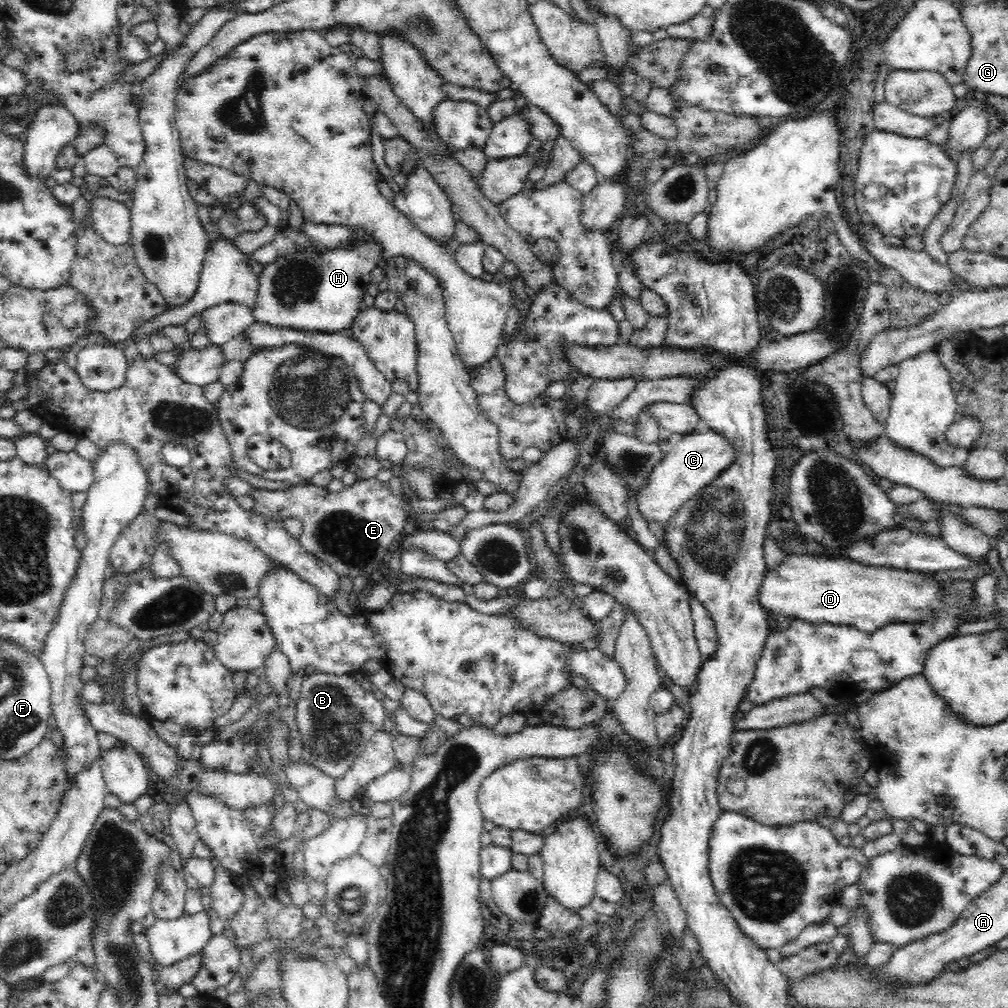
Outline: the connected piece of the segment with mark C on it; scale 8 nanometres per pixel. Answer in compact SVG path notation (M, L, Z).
M702 426L694 433L678 437L668 446L664 458L653 468L646 488L637 491L634 498L645 520L666 523L670 516L700 489L707 487L726 468L735 463L737 448L731 440L713 428Z

